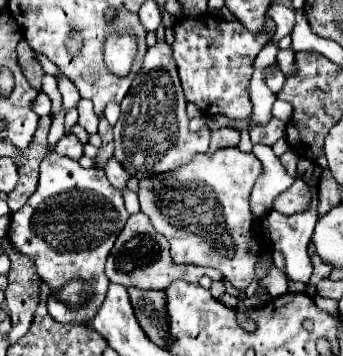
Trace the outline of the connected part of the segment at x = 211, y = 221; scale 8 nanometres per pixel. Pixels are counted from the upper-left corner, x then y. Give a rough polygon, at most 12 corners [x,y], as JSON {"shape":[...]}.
{"shape":[[220,148],[140,180],[176,264],[242,292],[262,258],[262,162]]}

